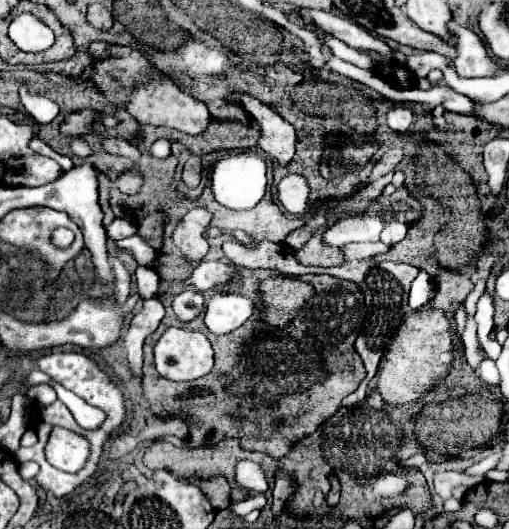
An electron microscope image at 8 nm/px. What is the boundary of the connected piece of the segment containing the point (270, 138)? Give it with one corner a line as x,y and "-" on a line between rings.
242,93
240,103
248,113
252,113
254,121
258,121
264,129
264,147
260,147
270,157
276,157
276,161
284,167
294,157
294,145
296,145
296,131
294,127
282,119
278,113
274,113
268,105
262,105
258,99
254,99
248,93

